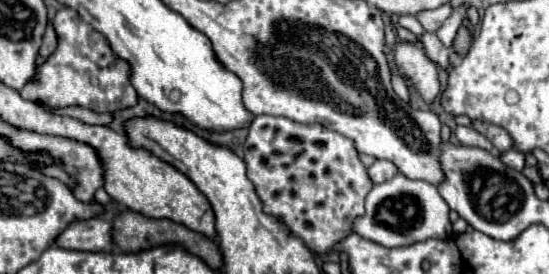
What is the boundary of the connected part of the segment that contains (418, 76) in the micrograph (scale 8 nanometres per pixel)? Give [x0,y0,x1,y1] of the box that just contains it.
[395,42,441,102]

